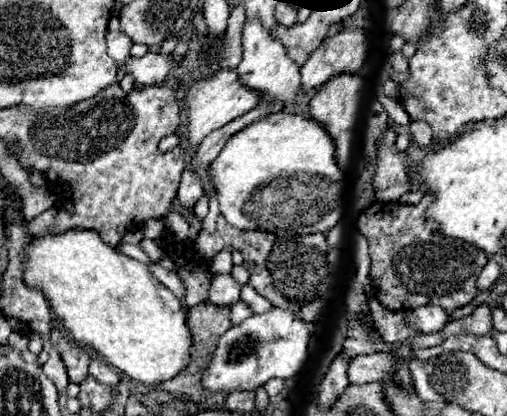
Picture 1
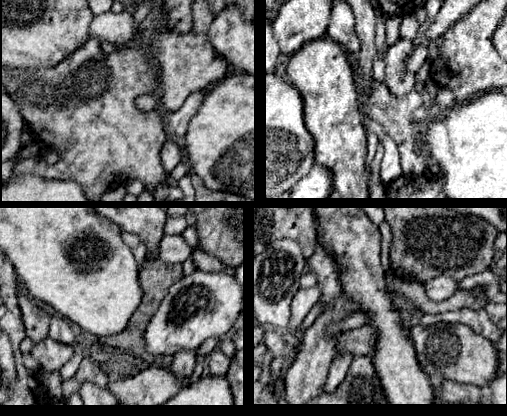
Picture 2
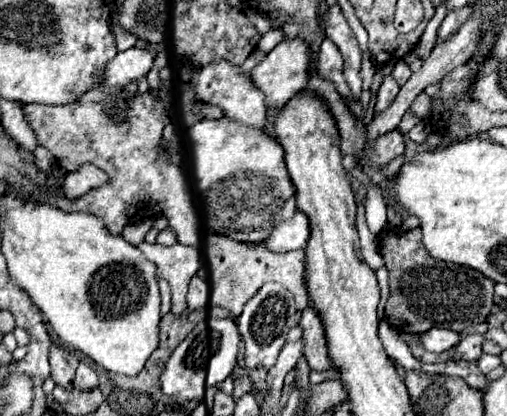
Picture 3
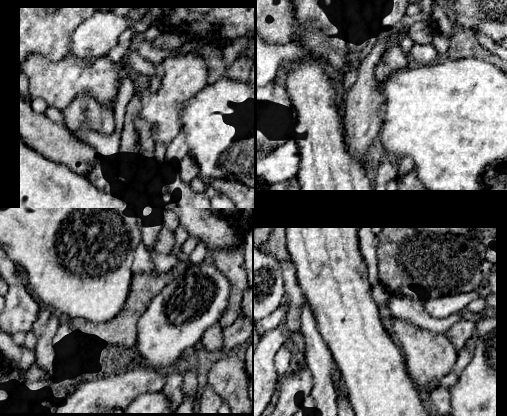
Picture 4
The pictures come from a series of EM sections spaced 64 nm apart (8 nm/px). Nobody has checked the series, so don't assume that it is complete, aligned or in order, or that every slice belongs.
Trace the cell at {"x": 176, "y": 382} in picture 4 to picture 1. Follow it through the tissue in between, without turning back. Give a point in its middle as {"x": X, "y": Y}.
{"x": 241, "y": 402}

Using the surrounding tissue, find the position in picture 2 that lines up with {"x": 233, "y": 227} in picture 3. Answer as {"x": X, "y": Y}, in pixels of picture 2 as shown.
{"x": 245, "y": 185}

